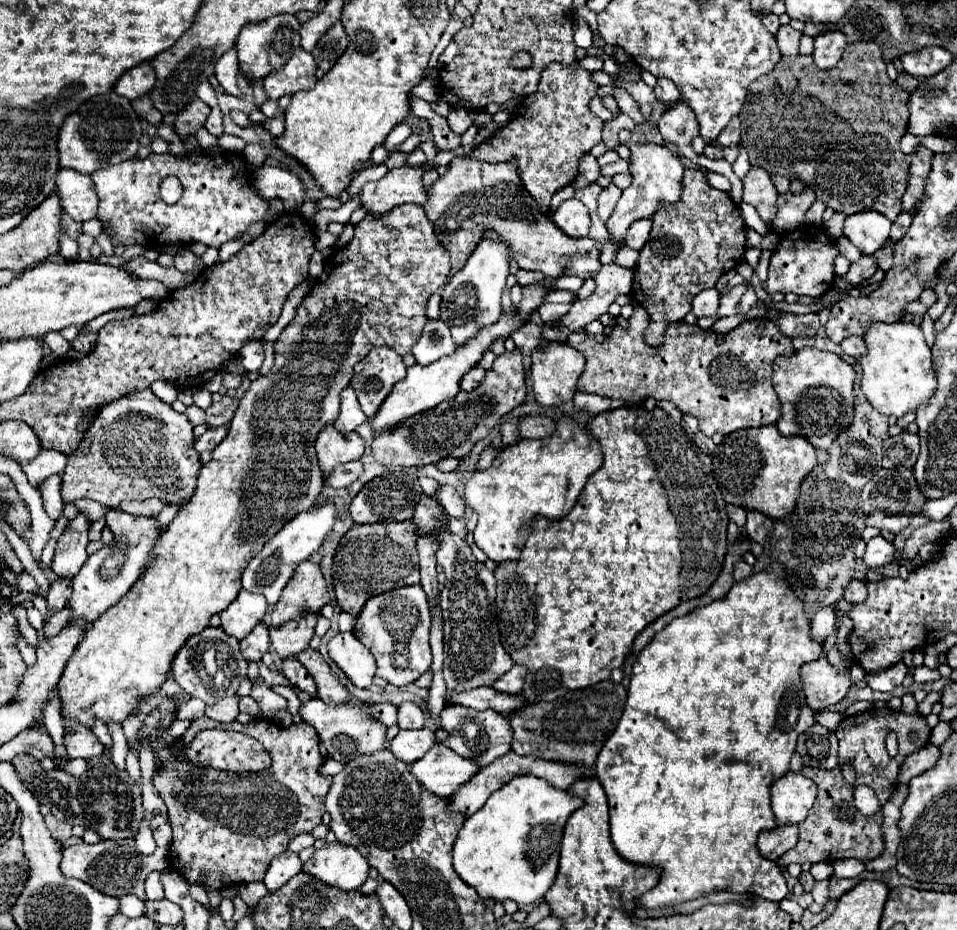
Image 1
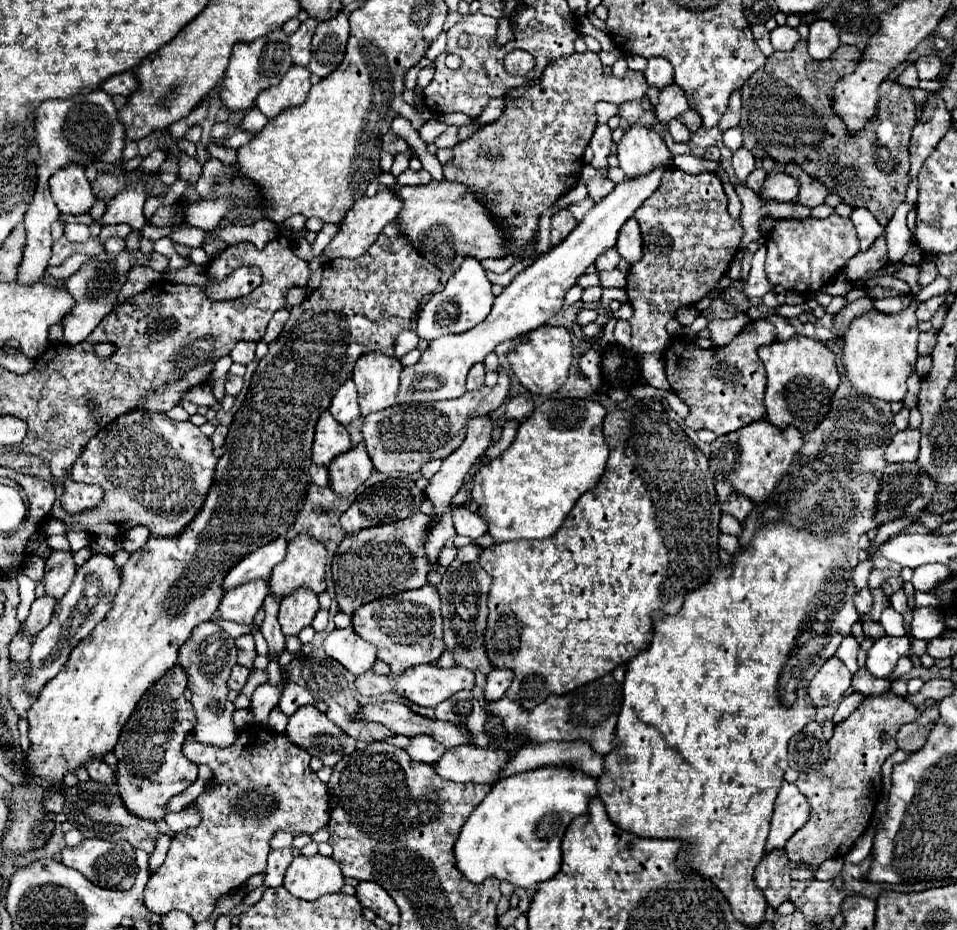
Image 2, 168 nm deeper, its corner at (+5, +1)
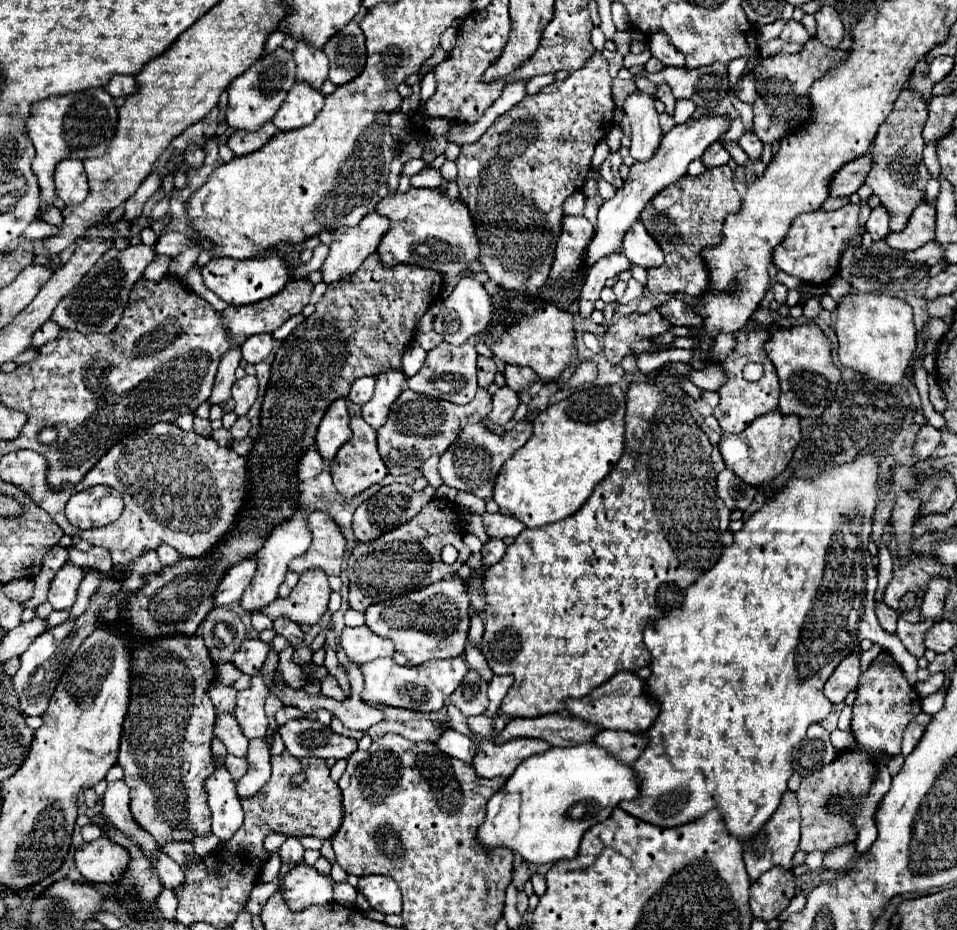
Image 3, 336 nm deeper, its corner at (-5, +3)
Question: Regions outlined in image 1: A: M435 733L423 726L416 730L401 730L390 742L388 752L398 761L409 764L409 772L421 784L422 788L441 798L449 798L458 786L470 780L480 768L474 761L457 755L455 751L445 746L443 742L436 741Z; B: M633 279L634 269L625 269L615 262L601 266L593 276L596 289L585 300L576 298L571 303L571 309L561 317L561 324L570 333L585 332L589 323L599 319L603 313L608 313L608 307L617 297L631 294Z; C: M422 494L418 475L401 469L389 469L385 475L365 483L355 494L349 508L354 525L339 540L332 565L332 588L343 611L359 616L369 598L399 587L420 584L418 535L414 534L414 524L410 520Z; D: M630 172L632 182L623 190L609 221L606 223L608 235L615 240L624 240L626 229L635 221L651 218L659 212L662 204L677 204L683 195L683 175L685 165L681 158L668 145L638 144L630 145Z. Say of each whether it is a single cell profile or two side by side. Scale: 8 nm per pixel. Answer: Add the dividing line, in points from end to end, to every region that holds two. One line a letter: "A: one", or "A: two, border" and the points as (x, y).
A: two, border (436, 741), (420, 757), (409, 764)
B: one
C: two, border (409, 520), (378, 520), (376, 522), (354, 524)
D: one

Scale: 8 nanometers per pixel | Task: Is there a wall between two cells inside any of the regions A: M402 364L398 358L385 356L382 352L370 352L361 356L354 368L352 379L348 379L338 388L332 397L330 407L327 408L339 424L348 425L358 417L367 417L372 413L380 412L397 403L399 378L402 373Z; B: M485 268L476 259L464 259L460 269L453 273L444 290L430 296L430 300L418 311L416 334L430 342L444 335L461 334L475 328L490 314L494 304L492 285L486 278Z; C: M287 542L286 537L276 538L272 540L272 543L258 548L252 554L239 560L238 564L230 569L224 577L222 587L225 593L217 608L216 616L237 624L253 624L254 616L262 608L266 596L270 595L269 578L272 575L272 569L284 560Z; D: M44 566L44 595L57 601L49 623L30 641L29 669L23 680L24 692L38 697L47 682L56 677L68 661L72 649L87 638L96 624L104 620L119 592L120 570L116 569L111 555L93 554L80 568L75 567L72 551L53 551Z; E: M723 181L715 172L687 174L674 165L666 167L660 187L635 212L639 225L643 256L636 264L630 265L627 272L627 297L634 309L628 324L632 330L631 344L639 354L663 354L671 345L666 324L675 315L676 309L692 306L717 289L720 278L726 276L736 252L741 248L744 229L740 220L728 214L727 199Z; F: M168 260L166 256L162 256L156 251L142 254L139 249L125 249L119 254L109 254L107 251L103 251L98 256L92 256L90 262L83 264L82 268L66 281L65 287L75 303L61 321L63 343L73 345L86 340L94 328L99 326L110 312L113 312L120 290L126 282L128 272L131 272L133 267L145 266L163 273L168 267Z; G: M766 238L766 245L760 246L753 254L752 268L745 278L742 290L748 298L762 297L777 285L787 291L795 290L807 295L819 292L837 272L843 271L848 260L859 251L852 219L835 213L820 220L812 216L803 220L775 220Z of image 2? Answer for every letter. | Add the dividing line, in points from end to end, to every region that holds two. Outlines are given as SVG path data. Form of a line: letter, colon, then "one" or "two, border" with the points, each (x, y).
A: two, border (350, 379), (355, 383), (358, 408), (361, 416)
B: one
C: two, border (268, 579), (259, 577), (249, 579), (245, 583), (228, 589), (225, 592)
D: two, border (76, 568), (68, 589), (57, 601)
E: one
F: one
G: two, border (766, 245), (764, 272), (767, 279), (774, 286)

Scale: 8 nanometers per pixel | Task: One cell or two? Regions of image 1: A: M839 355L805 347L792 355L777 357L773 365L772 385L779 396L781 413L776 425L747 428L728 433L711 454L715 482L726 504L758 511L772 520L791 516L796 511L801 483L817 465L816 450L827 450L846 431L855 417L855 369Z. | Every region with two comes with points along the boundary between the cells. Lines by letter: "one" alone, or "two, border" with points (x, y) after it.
A: two, border (776, 425), (777, 430), (781, 434), (802, 436), (815, 450)

